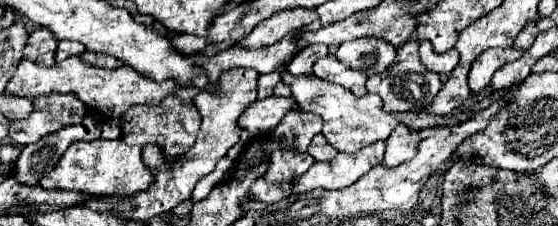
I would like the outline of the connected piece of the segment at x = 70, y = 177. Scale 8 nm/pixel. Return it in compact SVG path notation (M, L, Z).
M91 140L91 142L73 142L65 154L61 156L59 164L49 172L39 184L43 188L67 188L67 190L79 190L87 194L109 194L109 196L133 196L139 192L145 192L155 176L153 172L143 164L141 158L143 148L127 146L123 140Z

